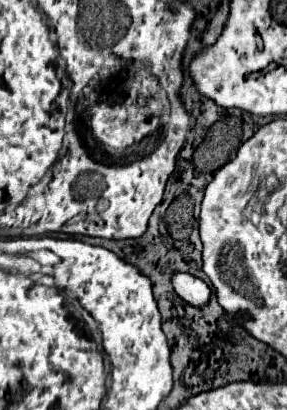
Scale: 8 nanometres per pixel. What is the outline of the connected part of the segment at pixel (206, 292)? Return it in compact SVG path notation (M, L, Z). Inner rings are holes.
M177 273L173 277L173 287L181 295L185 303L191 303L193 307L205 307L211 297L211 289L205 281L187 275L187 273Z

